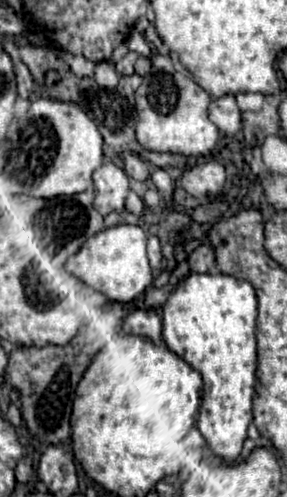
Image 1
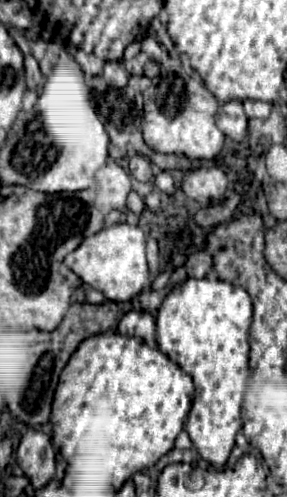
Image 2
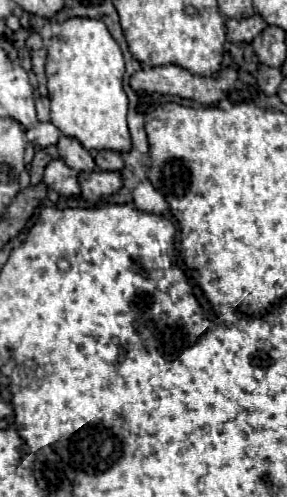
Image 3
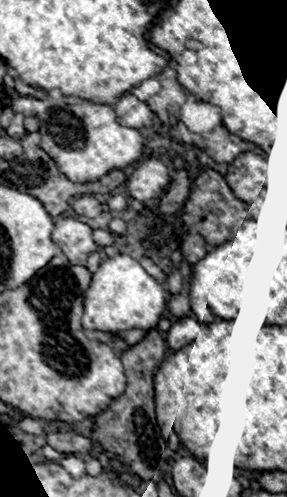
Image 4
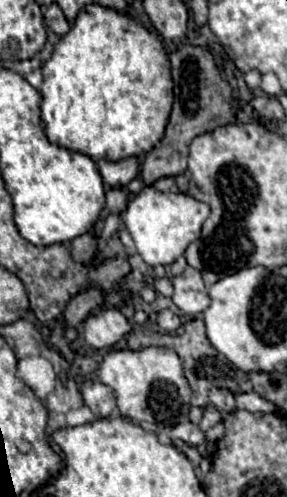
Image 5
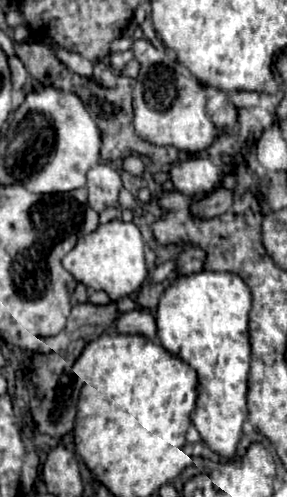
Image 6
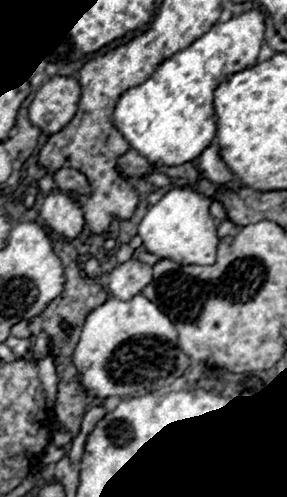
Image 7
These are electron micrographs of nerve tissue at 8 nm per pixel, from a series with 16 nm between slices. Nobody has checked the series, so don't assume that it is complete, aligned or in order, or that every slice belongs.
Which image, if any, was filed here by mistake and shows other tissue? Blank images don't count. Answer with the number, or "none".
3

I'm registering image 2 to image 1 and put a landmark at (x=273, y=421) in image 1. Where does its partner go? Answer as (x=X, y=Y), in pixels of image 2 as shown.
(x=261, y=430)

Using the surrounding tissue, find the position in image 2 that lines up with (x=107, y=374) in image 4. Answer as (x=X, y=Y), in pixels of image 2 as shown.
(x=49, y=309)

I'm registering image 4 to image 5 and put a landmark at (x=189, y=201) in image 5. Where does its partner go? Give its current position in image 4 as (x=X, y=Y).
(x=104, y=327)

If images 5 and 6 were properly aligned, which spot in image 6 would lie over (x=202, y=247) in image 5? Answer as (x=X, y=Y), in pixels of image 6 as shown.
(x=80, y=226)

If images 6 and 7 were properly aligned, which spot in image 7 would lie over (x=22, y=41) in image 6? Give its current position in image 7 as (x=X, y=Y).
(x=66, y=433)

